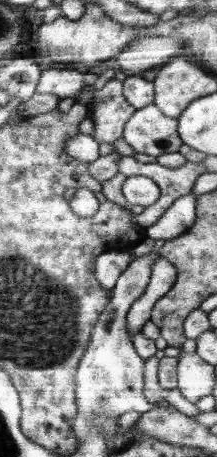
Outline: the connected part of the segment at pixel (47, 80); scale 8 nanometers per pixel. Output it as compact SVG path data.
M53 68L42 71L35 92L37 94L55 94L60 99L75 98L85 87L82 70L57 70Z

